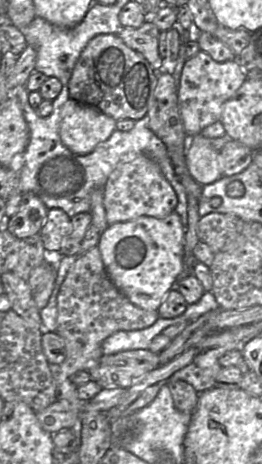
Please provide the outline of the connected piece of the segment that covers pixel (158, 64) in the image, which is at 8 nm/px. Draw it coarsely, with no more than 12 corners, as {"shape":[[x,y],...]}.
{"shape":[[149,19],[118,36],[155,71],[166,61],[158,51],[159,30]]}

